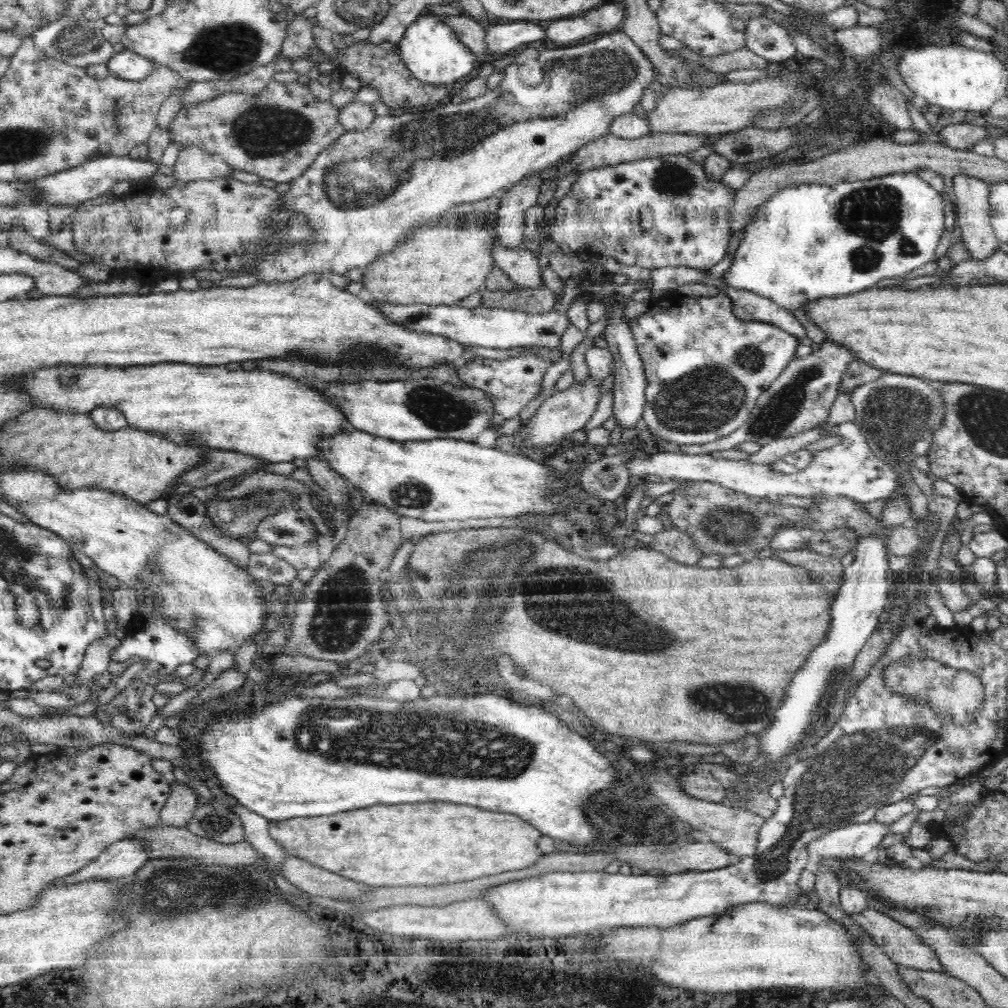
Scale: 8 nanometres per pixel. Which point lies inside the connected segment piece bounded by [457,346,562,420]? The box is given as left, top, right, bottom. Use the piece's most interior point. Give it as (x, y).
(512, 384)

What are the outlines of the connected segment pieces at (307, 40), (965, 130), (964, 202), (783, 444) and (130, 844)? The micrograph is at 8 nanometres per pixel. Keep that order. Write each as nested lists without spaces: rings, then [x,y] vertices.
[[[301,13],[295,14],[294,19],[288,23],[284,42],[281,44],[279,56],[289,58],[289,60],[302,60],[308,58],[312,64],[320,64],[326,60],[332,60],[328,54],[320,54],[314,48],[314,34],[312,33],[313,25],[308,21],[308,17]]]
[[[952,124],[945,128],[935,129],[944,144],[954,150],[970,151],[976,142],[984,138],[993,138],[992,134],[981,124]]]
[[[956,174],[952,178],[954,206],[957,209],[957,224],[959,236],[963,239],[964,248],[969,252],[969,260],[979,262],[986,258],[991,258],[992,254],[999,250],[1001,242],[994,234],[989,217],[989,192],[991,183],[966,176]]]
[[[810,428],[792,436],[784,438],[775,438],[772,442],[762,445],[758,452],[750,454],[747,462],[751,464],[766,464],[770,465],[780,458],[784,458],[786,454],[804,449],[808,444],[824,438],[825,430],[821,428]]]
[[[126,838],[112,844],[97,859],[91,860],[88,866],[78,870],[72,876],[60,880],[60,885],[78,884],[91,879],[100,881],[120,881],[130,877],[144,866],[144,862],[152,860],[144,841]]]

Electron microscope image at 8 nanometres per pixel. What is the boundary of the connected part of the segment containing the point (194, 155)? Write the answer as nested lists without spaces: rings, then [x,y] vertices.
[[[198,145],[182,148],[178,162],[174,163],[176,180],[211,181],[224,176],[232,176],[234,167],[218,156],[212,156],[210,151]]]

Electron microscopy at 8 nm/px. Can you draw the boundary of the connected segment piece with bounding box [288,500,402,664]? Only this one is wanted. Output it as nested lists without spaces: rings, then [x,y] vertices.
[[[370,500],[370,504],[363,503],[349,520],[349,527],[345,539],[335,548],[327,558],[324,566],[316,570],[316,574],[306,583],[306,588],[296,606],[292,636],[288,644],[292,644],[292,652],[304,654],[316,660],[332,660],[332,662],[350,662],[352,658],[364,656],[370,652],[372,644],[380,640],[388,622],[386,610],[386,596],[382,592],[384,582],[380,582],[378,572],[386,570],[394,558],[394,552],[401,546],[400,515],[393,510]]]

